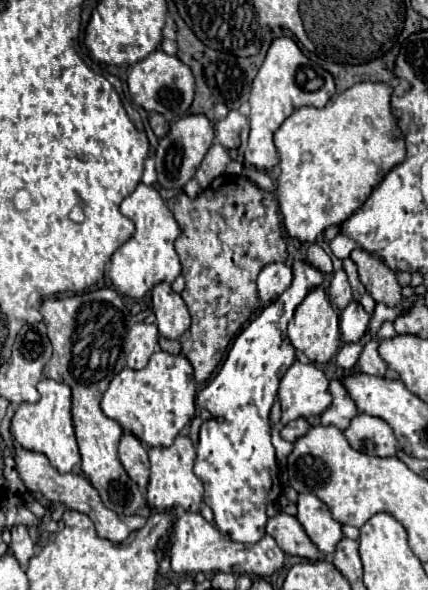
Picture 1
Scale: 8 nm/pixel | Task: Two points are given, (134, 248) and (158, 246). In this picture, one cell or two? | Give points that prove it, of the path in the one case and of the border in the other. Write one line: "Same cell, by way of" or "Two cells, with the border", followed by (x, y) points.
Same cell, by way of (142, 247)

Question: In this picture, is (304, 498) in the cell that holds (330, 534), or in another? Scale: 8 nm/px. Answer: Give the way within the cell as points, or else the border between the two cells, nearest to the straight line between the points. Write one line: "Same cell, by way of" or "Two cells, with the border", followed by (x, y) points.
Same cell, by way of (330, 525), (304, 513)

